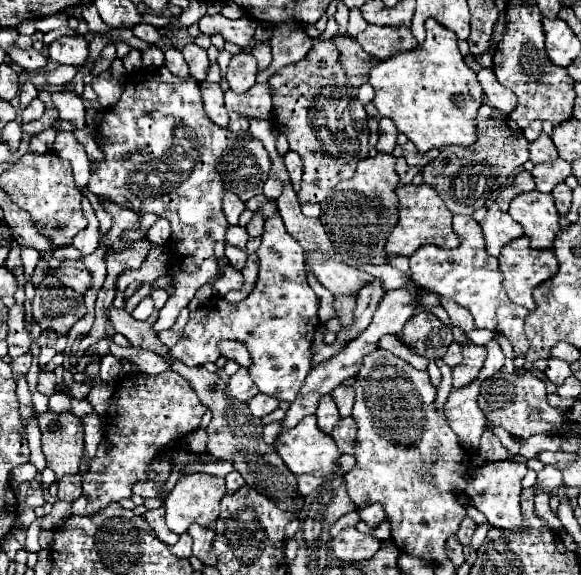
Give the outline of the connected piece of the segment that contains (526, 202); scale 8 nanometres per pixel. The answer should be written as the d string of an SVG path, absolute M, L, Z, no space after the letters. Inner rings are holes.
M533 190L513 198L509 204L509 216L523 226L533 248L545 250L553 246L559 230L559 212L551 194Z

